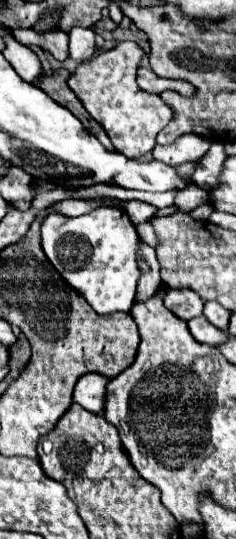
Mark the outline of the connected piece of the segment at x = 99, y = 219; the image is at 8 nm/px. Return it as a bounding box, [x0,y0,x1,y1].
[41,207,141,315]

